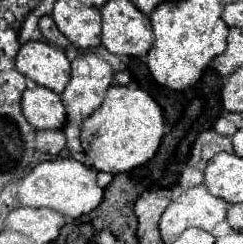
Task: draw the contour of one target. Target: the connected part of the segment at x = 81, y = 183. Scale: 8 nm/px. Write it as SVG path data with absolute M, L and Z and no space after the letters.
M56 158L38 162L20 182L18 200L24 206L46 206L66 216L82 216L94 210L102 200L102 190L94 182L94 172L84 164L70 158Z

